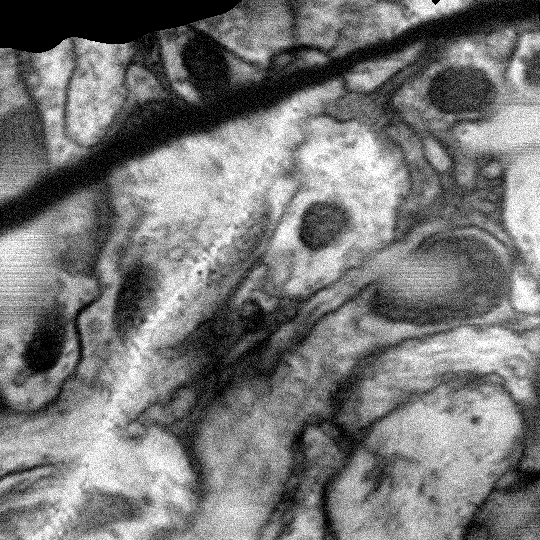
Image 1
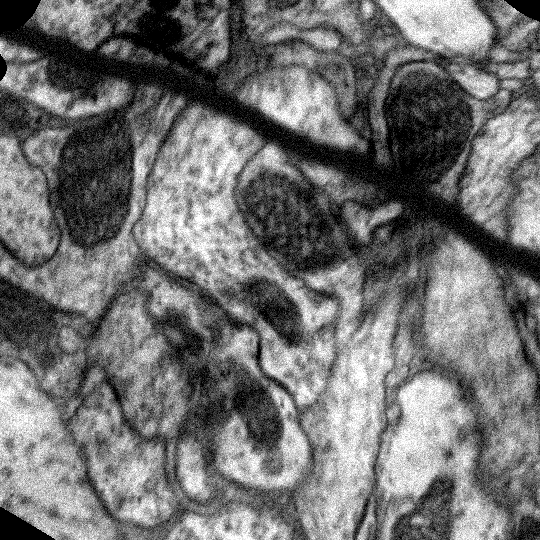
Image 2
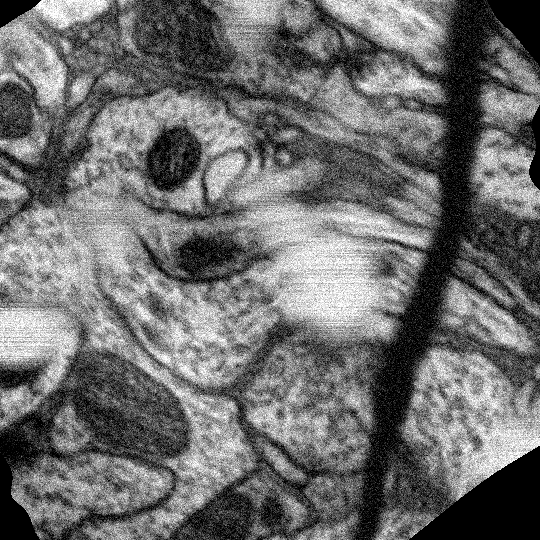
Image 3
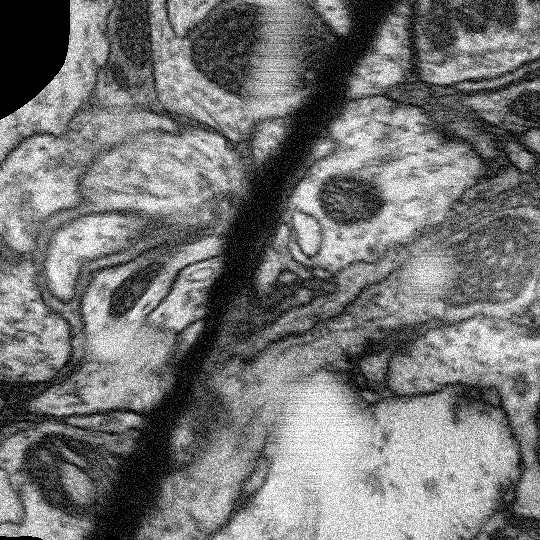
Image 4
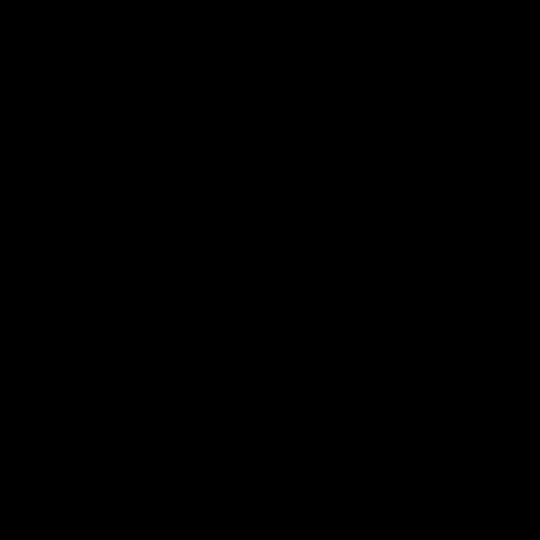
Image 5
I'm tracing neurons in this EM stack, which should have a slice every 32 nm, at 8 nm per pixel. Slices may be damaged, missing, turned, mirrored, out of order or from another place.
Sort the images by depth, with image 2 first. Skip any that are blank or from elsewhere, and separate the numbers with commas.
2, 1, 4, 3

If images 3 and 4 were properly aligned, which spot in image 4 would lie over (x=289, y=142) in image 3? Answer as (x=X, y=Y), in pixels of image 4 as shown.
(x=298, y=290)

